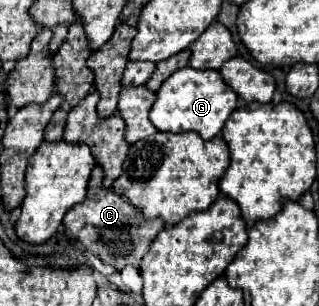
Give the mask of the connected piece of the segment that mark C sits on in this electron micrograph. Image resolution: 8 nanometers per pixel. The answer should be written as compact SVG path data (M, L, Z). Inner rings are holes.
M97 164L93 168L87 198L73 206L63 220L65 232L79 238L79 242L87 248L87 252L99 256L103 262L111 264L115 270L123 270L125 266L139 266L143 254L149 250L153 238L161 232L165 222L161 218L147 220L141 210L129 204L121 194L113 188L103 186L103 168Z

